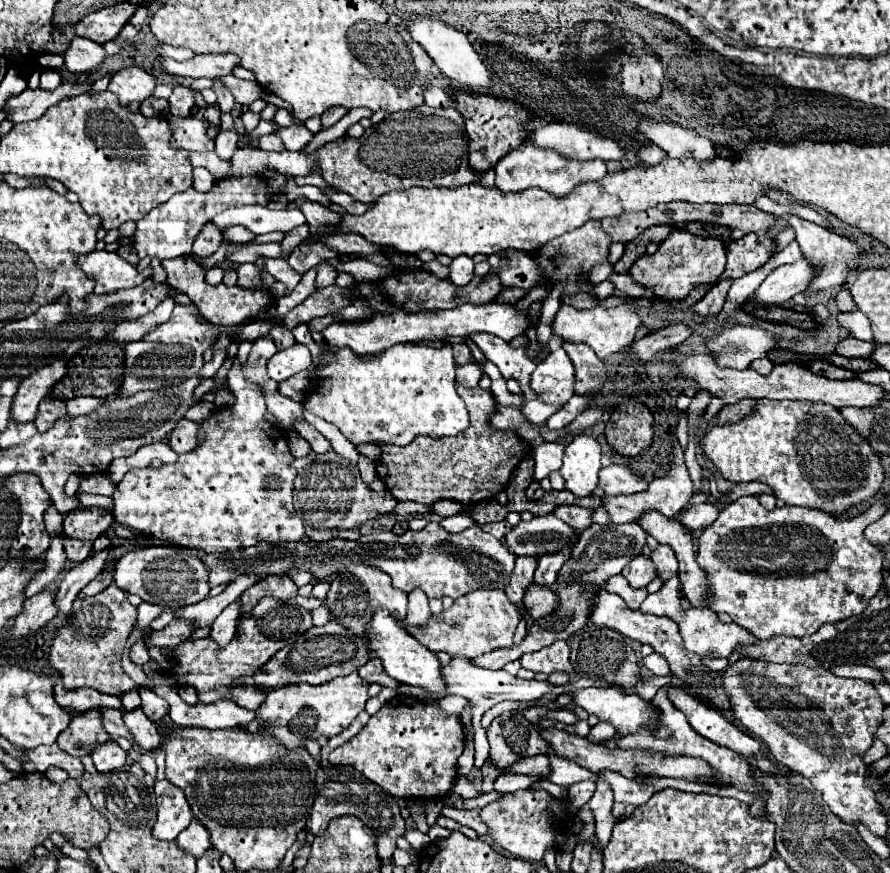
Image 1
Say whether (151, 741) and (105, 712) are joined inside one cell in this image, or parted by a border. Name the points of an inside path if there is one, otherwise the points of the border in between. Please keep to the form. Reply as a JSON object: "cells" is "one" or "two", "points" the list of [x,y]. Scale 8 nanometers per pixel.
{"cells":"two","points":[[123,711],[123,720],[126,724],[126,727],[129,729],[129,732],[131,733],[131,740]]}

